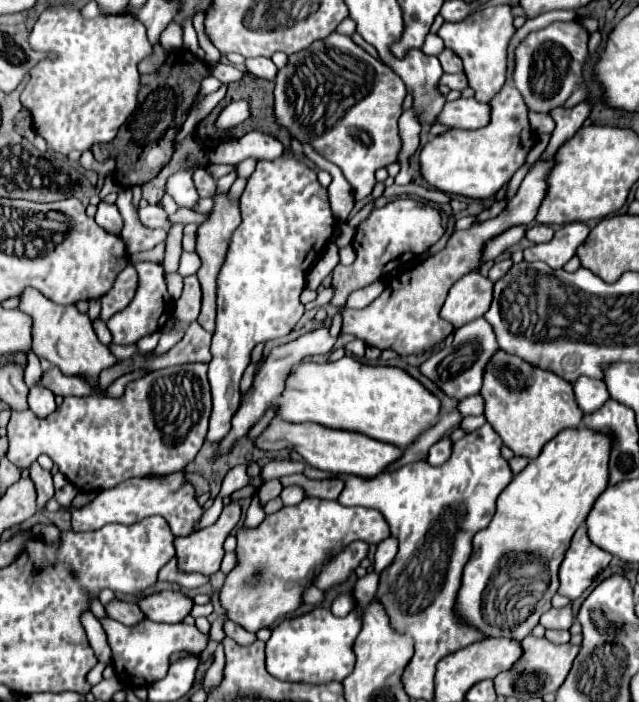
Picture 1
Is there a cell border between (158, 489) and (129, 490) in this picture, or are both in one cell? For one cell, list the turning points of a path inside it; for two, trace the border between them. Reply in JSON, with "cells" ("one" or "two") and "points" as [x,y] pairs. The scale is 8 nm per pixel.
{"cells":"one","points":[[151,487],[134,503]]}

